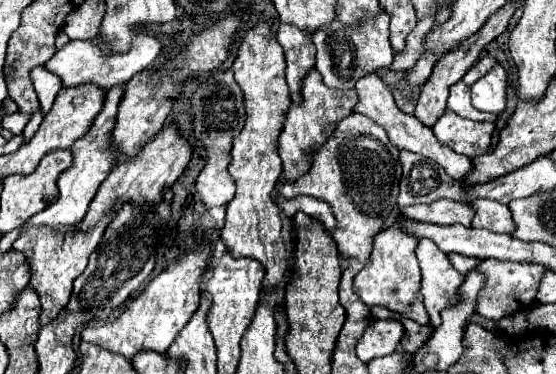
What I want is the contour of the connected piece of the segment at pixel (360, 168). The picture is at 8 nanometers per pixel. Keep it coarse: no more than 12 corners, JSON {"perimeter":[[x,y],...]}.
{"perimeter":[[354,113],[286,199],[336,217],[340,257],[366,265],[396,209],[398,149]]}

